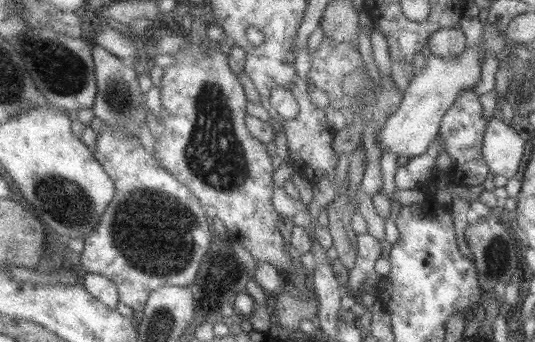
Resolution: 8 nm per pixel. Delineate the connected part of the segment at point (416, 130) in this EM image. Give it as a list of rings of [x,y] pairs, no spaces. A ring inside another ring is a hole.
[[[483,22],[483,35],[481,42],[473,47],[467,47],[455,59],[445,59],[439,55],[431,55],[425,60],[425,67],[421,73],[412,77],[406,92],[402,105],[387,120],[385,128],[379,134],[379,147],[383,152],[393,152],[398,155],[408,157],[417,157],[425,154],[429,146],[439,136],[440,120],[455,97],[463,89],[471,90],[481,74],[481,58],[485,54],[495,56],[497,52],[503,50],[503,35],[501,35],[495,25],[489,22]]]

